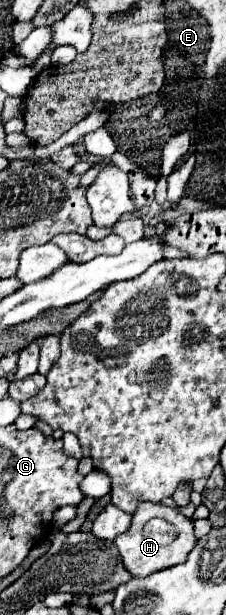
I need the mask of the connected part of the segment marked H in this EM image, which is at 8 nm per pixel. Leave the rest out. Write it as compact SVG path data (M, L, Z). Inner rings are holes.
M138 503L136 511L132 513L132 525L126 533L114 539L114 545L120 551L120 559L130 571L132 577L146 577L154 571L178 565L186 559L190 549L196 545L196 537L192 531L192 521L180 515L178 511L164 507L162 503Z

